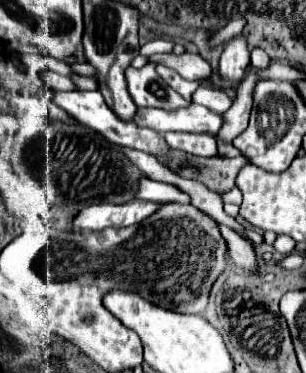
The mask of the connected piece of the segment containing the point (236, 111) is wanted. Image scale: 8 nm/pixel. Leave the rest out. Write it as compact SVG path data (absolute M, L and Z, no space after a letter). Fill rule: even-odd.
M249 75L239 91L237 91L237 97L231 105L231 109L227 109L223 113L223 127L219 129L219 141L225 141L225 143L231 143L239 133L243 133L247 129L247 123L249 123L249 111L251 111L251 93L253 93L253 85L255 81L261 79L259 75Z

